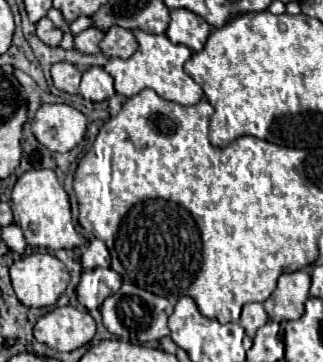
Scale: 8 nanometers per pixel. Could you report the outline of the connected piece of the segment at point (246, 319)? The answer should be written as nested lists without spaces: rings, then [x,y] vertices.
[[[247,303],[241,311],[239,323],[241,327],[245,327],[245,333],[253,339],[255,331],[267,323],[267,313],[263,309],[263,303]]]

